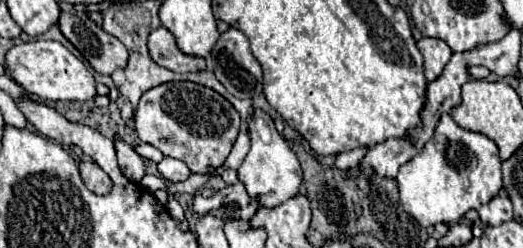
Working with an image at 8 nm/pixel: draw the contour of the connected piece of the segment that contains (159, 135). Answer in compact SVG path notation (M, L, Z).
M167 82L143 94L135 108L133 126L139 140L155 146L165 156L183 160L195 174L211 174L225 164L239 134L239 114L227 98L193 82Z

